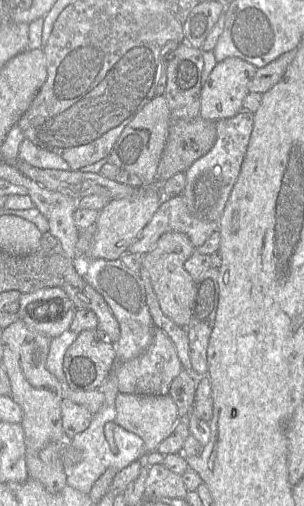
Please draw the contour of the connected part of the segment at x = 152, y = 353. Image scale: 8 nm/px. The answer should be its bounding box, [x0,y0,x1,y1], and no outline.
[114,327,182,395]

